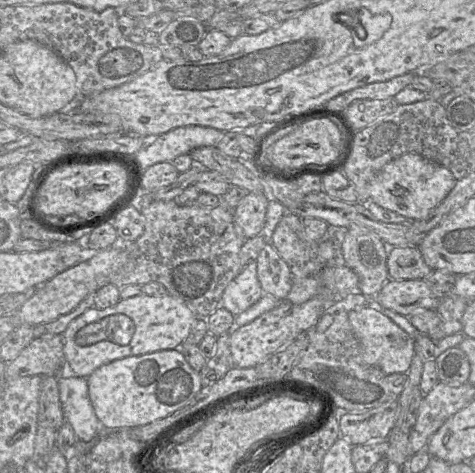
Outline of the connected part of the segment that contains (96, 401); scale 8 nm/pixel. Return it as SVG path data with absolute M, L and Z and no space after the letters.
M175 349L114 360L87 377L87 385L94 413L107 429L130 429L164 418L186 406L202 388L199 373Z

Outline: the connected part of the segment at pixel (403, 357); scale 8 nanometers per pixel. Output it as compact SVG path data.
M363 307L349 313L349 322L361 345L365 363L385 373L407 373L415 353L415 339L390 318L372 307Z

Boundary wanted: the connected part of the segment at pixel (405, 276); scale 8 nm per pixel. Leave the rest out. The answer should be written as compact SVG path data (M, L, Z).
M389 247L387 270L395 280L423 279L433 271L418 247Z

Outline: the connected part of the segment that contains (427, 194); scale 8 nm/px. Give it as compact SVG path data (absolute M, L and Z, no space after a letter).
M417 153L403 154L376 173L369 183L369 197L379 206L409 220L426 218L453 189L456 180L449 169Z

